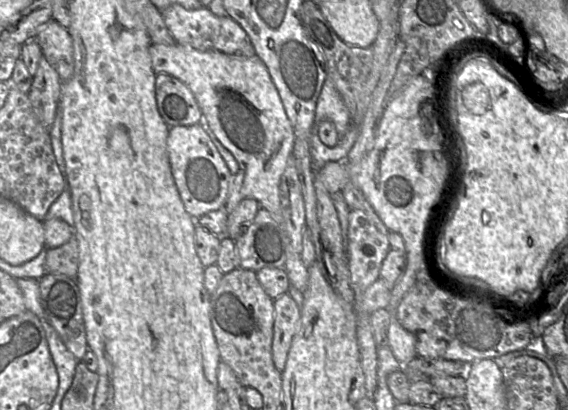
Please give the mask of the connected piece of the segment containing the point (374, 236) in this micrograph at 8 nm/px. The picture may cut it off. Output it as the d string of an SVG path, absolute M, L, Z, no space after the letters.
M367 200L362 209L352 209L348 219L347 257L350 284L354 293L362 293L379 278L382 262L391 248L388 241L389 230Z

